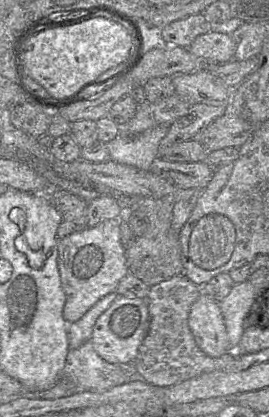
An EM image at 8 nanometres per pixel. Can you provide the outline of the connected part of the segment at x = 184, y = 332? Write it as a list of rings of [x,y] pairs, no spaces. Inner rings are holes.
[[[183,274],[150,287],[147,296],[150,326],[134,360],[138,377],[148,384],[155,387],[173,386],[205,372],[222,370],[236,359],[234,351],[214,358],[197,346],[189,328],[189,314],[201,293],[201,287]]]

